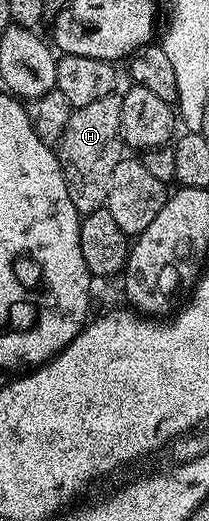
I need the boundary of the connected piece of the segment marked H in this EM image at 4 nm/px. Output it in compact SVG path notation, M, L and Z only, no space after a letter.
M112 92L103 99L95 99L95 103L87 103L87 107L73 109L67 119L67 127L56 154L61 160L67 195L71 195L71 203L75 203L78 213L82 215L105 208L115 167L119 167L123 160L120 110L121 98L116 92Z

